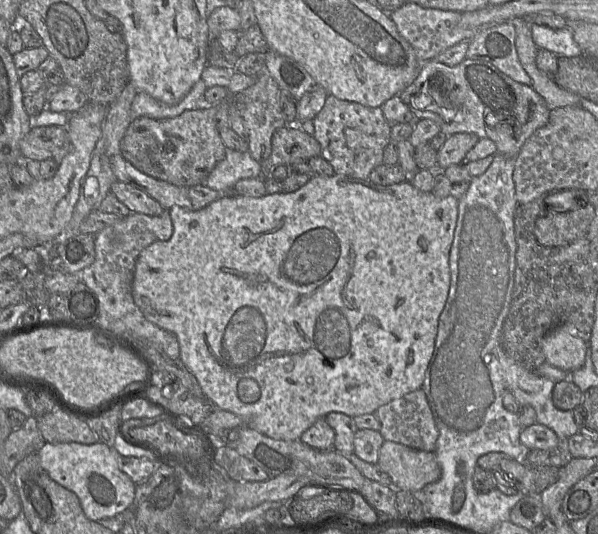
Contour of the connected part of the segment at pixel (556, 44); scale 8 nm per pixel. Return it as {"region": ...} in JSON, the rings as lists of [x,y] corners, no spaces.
{"region":[[[535,24],[530,26],[533,41],[539,49],[548,50],[557,56],[577,57],[582,54],[568,28],[553,30]]]}

